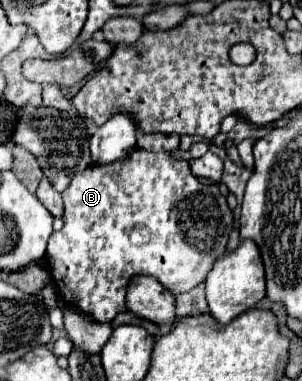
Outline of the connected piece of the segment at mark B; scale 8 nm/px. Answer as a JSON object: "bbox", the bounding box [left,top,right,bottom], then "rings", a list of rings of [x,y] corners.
{"bbox":[47,148,233,322],"rings":[[[137,148],[131,156],[113,164],[91,164],[71,180],[61,196],[65,204],[63,228],[49,238],[47,262],[61,298],[97,322],[111,322],[119,312],[127,310],[125,294],[133,276],[155,276],[175,296],[205,282],[215,260],[225,254],[233,230],[233,212],[219,188],[215,184],[201,184],[191,174],[189,162],[175,158],[171,152]]]}

